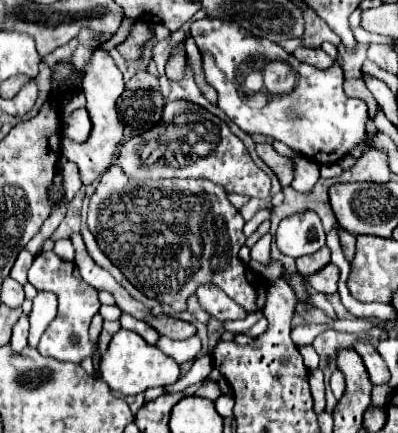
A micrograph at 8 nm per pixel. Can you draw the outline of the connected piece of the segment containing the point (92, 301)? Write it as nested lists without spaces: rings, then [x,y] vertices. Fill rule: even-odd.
[[[40,252],[36,254],[34,264],[28,270],[28,282],[36,290],[48,290],[58,296],[58,314],[44,330],[38,344],[38,352],[42,356],[52,356],[56,360],[68,360],[68,362],[80,362],[82,358],[92,356],[92,344],[88,340],[88,324],[92,316],[98,312],[100,300],[98,300],[98,290],[88,286],[80,278],[76,264],[60,258],[56,252]]]

